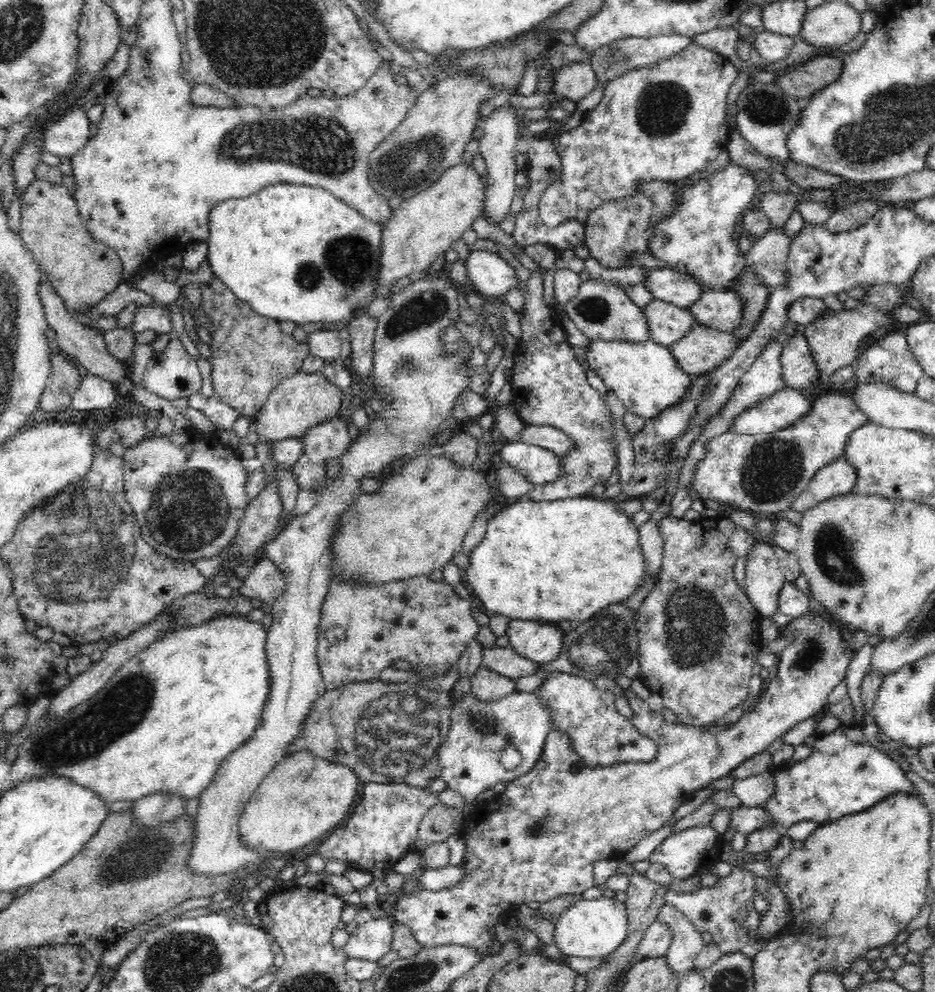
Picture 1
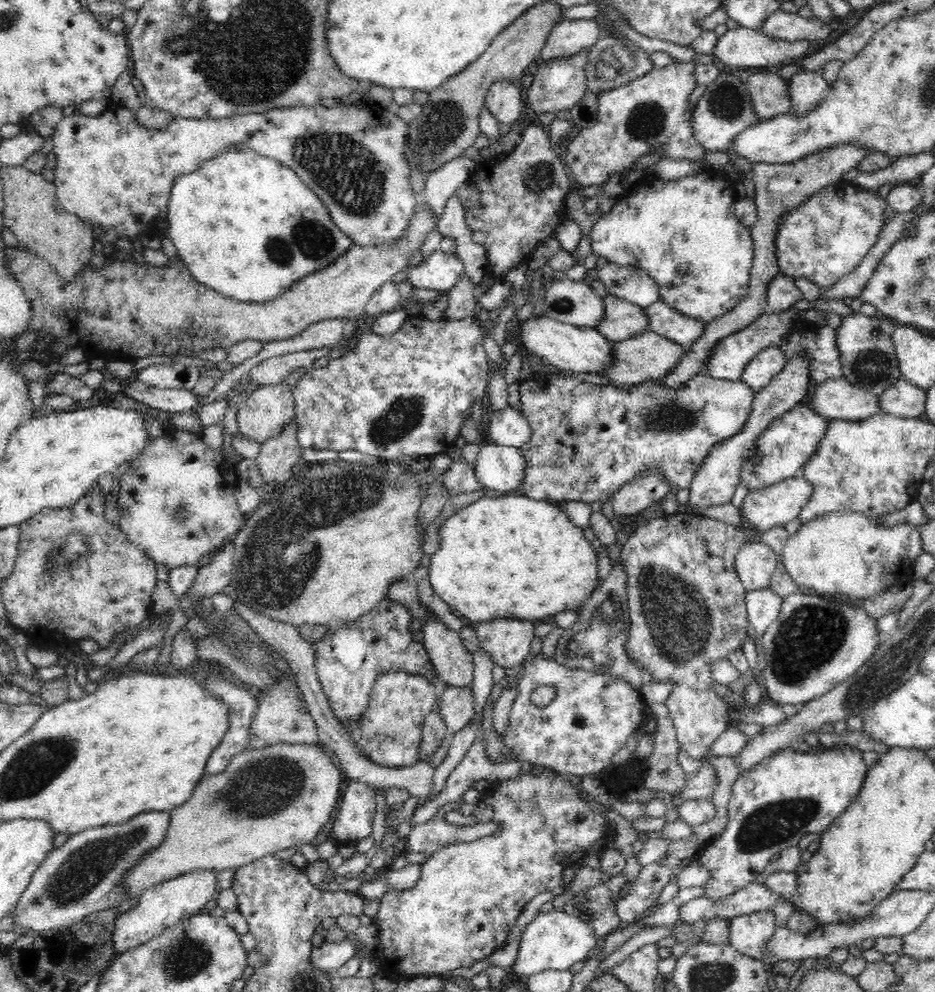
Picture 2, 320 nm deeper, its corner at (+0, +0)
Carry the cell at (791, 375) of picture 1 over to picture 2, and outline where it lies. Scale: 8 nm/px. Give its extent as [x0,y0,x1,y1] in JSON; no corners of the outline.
[740,346,787,393]

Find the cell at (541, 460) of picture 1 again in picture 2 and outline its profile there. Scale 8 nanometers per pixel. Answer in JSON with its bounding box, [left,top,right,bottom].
[473,444,526,494]

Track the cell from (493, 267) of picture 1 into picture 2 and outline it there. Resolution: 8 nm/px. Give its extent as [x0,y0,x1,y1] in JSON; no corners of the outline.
[406,249,465,292]

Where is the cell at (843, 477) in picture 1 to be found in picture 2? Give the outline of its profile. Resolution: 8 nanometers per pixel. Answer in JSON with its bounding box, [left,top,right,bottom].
[740,475,813,532]

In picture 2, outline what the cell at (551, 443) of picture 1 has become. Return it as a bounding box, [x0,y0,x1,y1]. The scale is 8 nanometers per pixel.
[488,405,532,448]

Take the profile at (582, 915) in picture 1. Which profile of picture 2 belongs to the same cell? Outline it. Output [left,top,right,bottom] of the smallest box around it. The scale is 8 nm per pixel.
[511,908,601,974]

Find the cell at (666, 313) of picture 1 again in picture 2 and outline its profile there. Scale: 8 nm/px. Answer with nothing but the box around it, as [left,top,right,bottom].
[595,295,647,342]

